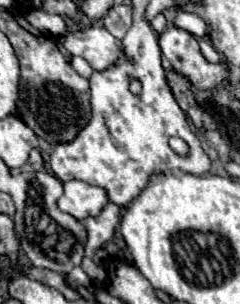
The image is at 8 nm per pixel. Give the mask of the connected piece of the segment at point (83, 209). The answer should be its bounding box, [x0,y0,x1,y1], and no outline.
[58,180,108,220]

